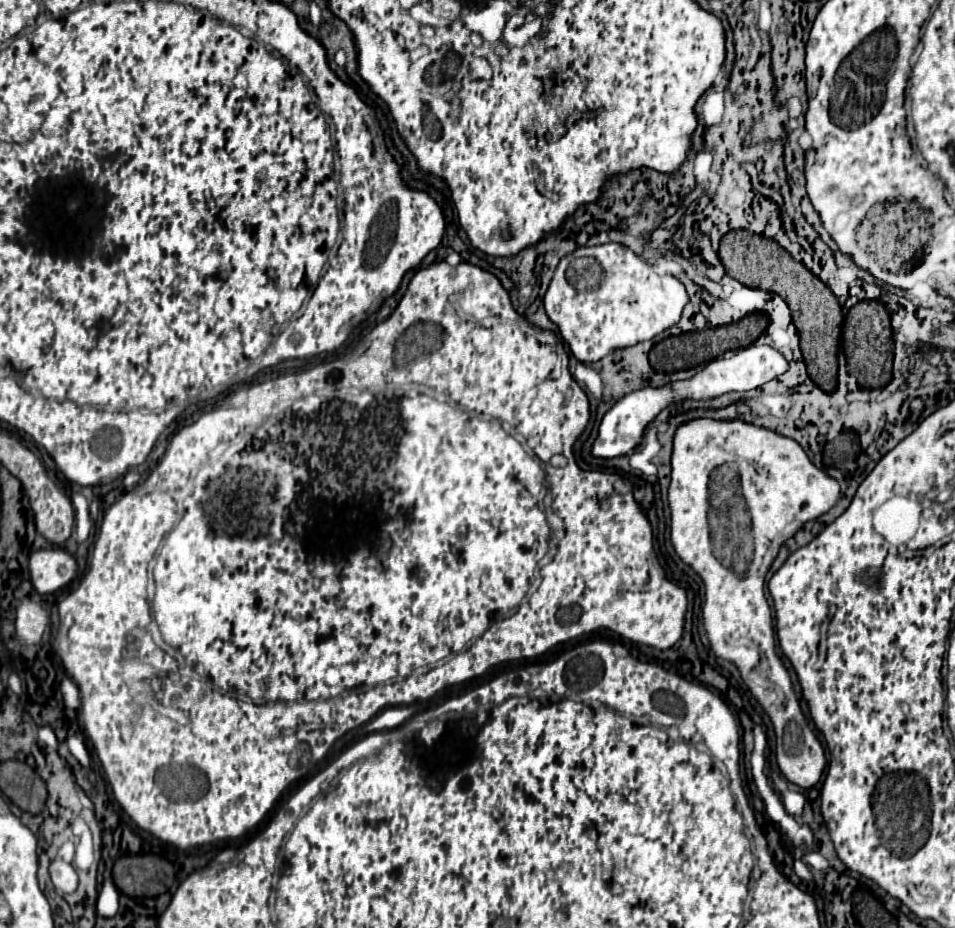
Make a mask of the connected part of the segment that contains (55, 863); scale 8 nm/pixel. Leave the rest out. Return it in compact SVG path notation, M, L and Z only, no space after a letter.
M62 858L52 860L52 864L50 864L50 878L52 878L52 884L54 884L58 894L70 894L78 886L76 870L72 868L72 864L64 862Z

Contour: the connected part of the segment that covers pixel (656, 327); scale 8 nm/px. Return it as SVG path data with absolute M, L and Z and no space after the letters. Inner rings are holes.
M614 242L592 248L576 248L572 254L564 256L544 296L548 318L558 326L560 336L570 346L574 358L584 364L598 362L612 350L652 340L670 326L676 326L686 304L688 294L678 278L670 274L658 276L630 248ZM574 262L586 262L582 270L586 270L586 274L594 274L594 282L602 282L602 274L606 272L602 286L590 292L574 290L574 282L564 276L564 272L570 270Z

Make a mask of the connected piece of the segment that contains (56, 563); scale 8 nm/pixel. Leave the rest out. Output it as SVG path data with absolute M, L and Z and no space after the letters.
M64 548L36 550L30 556L30 578L38 594L52 594L76 576L76 560Z

